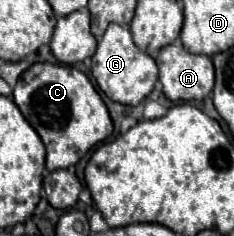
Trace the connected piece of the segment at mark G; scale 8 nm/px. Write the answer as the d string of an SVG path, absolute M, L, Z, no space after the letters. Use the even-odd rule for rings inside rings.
M110 23L102 39L98 41L96 53L92 55L92 75L98 87L112 101L122 105L138 105L142 99L146 99L152 93L154 83L158 79L158 65L148 53L140 51L134 45L128 25Z

